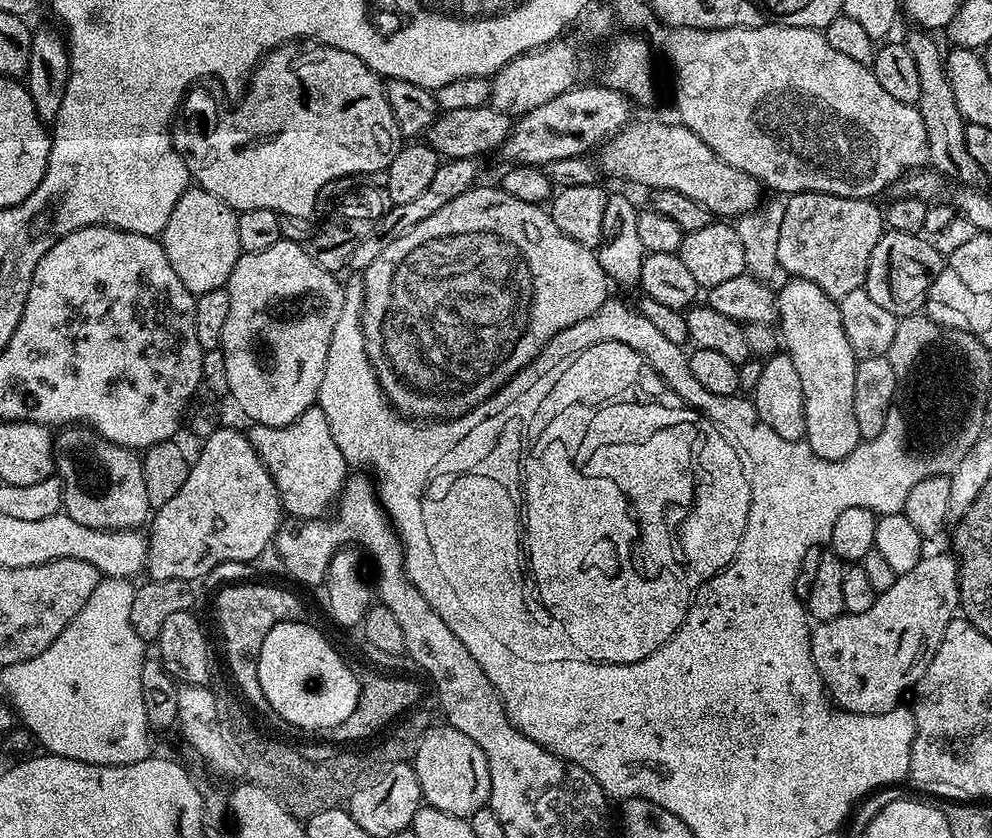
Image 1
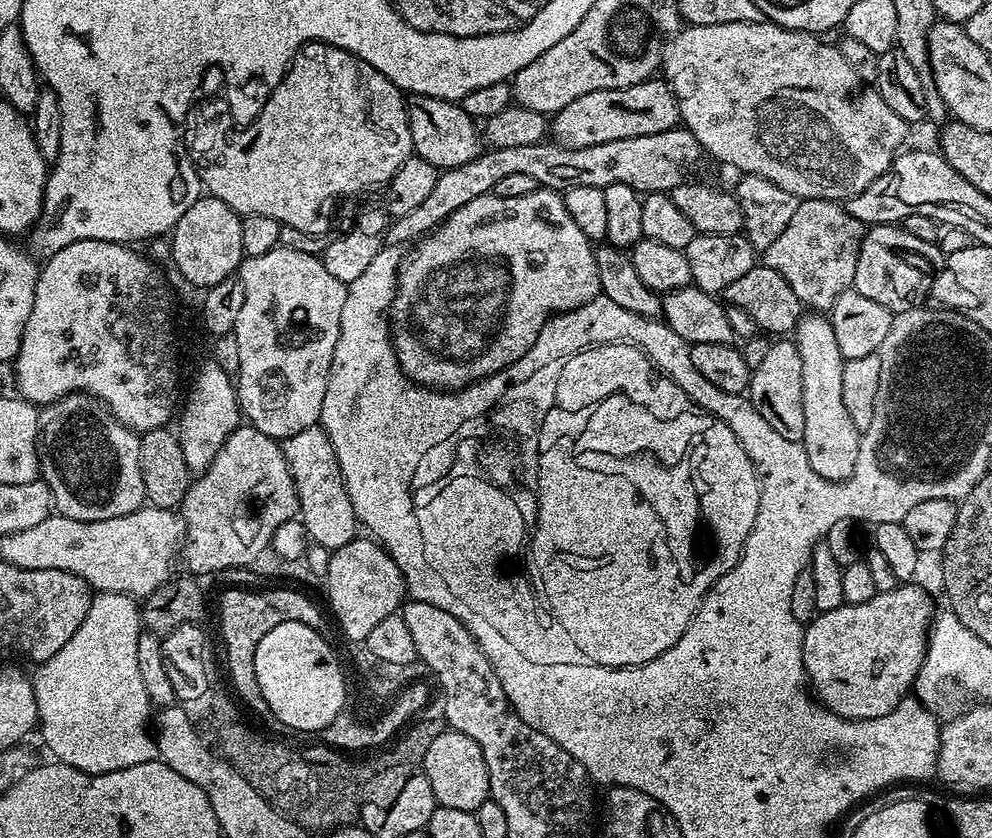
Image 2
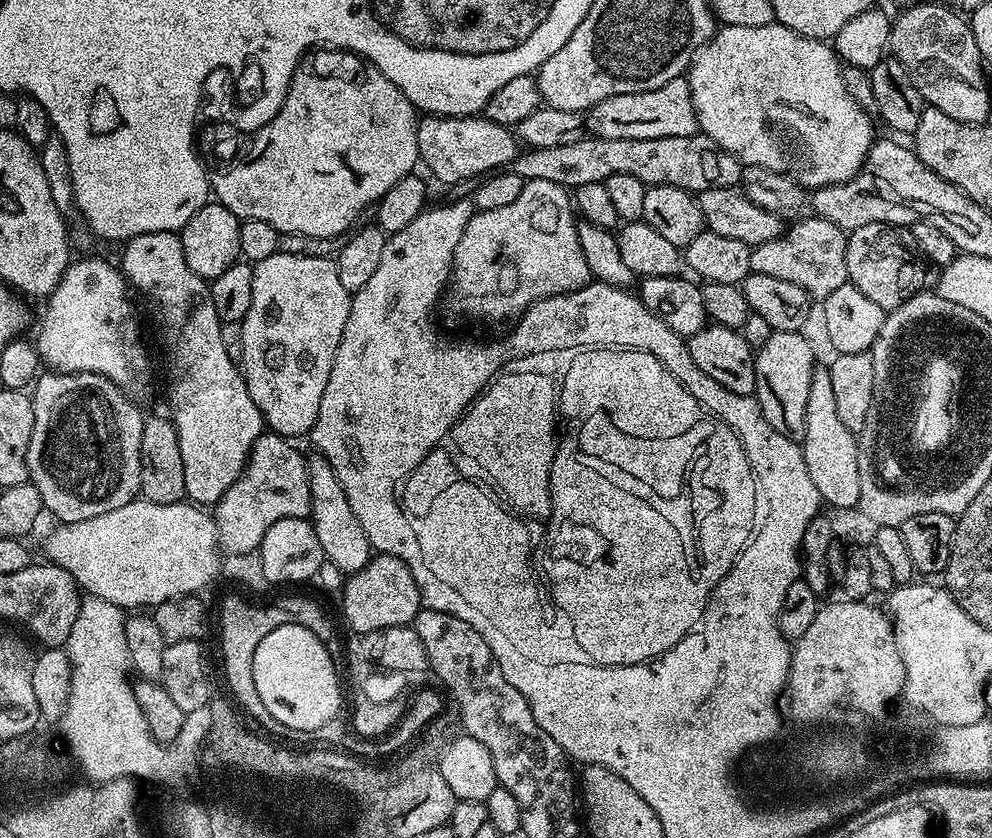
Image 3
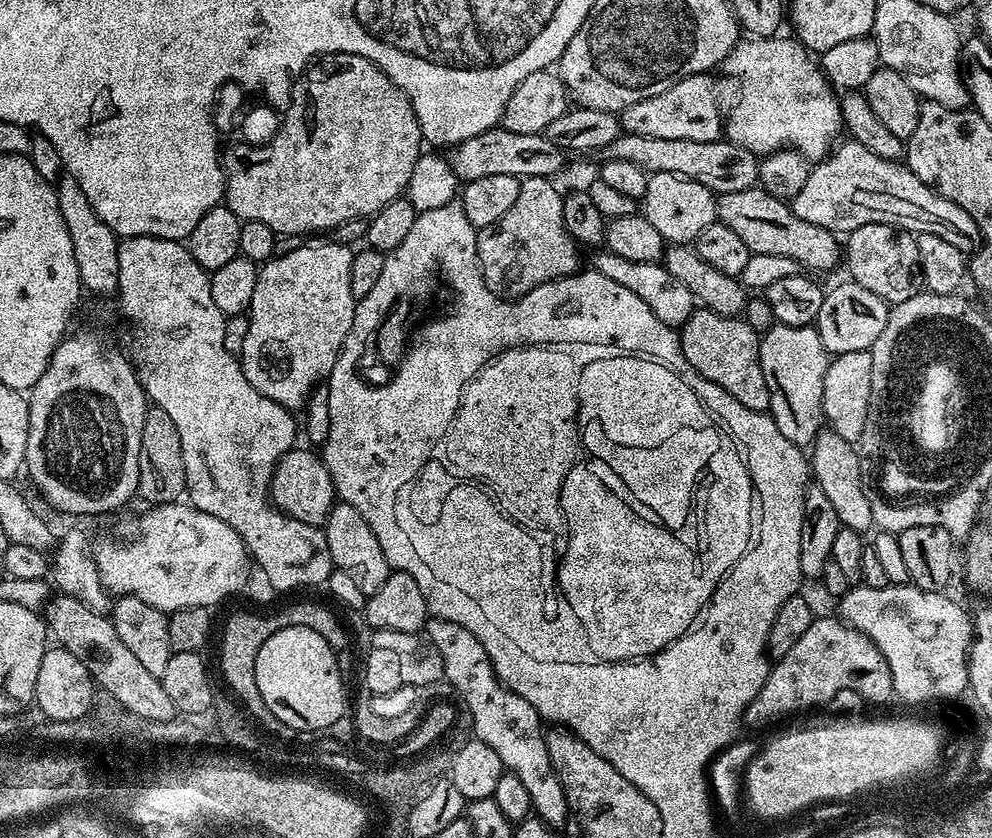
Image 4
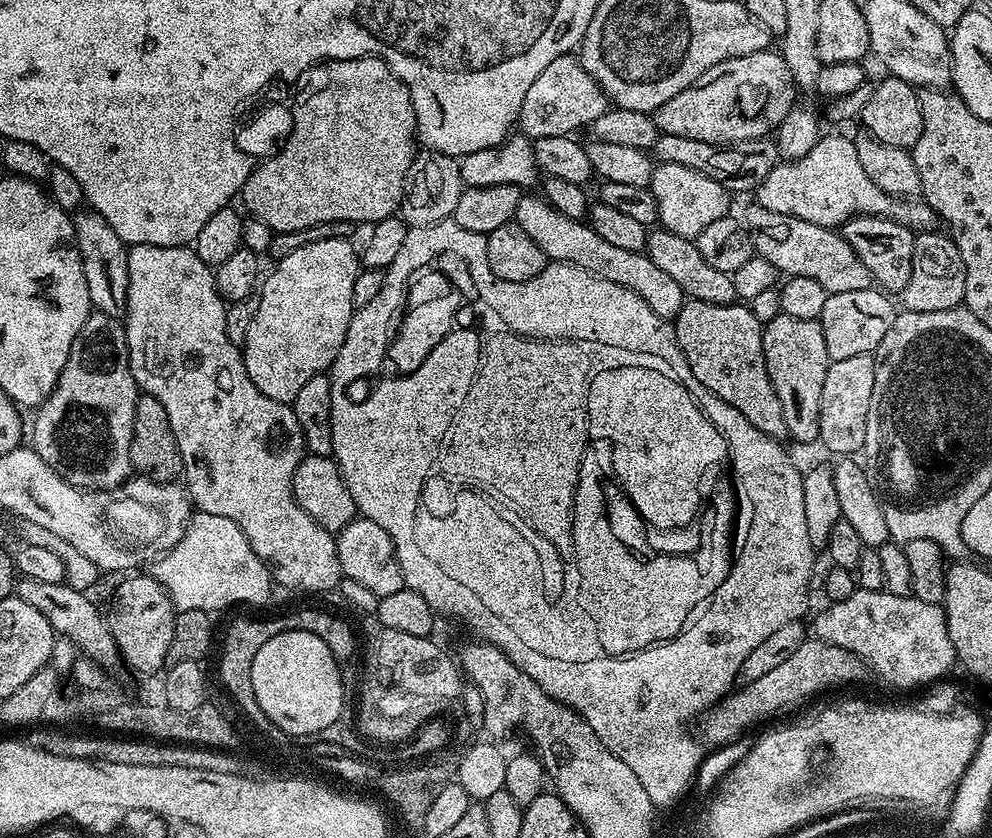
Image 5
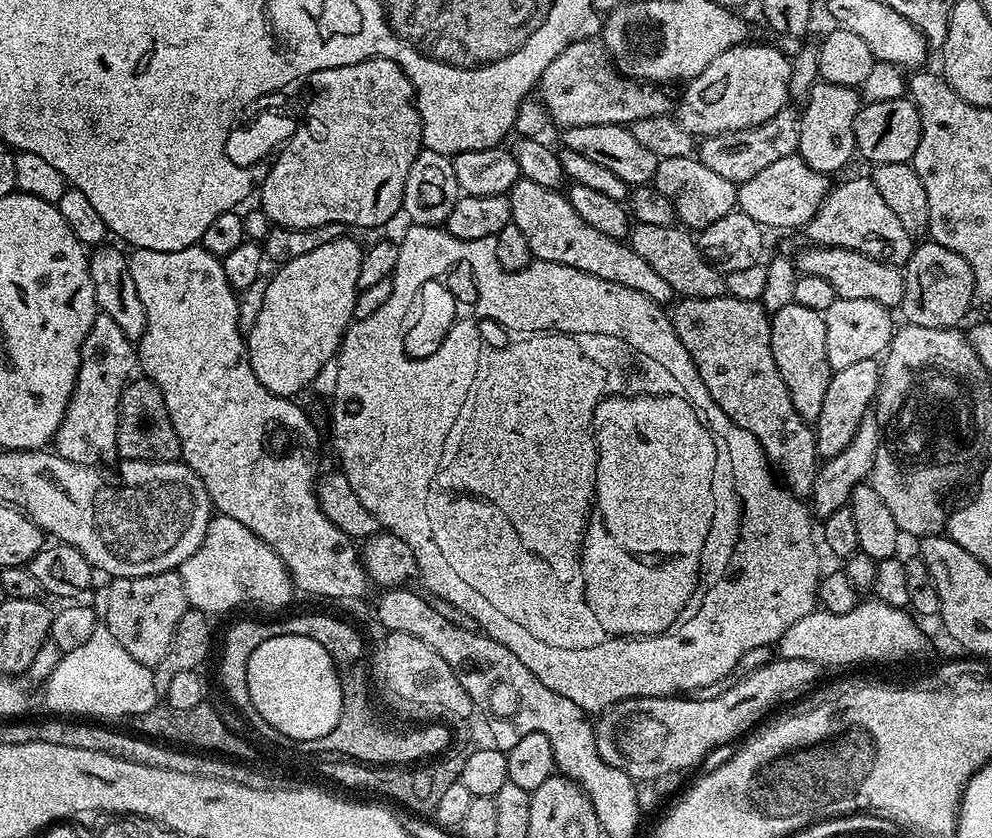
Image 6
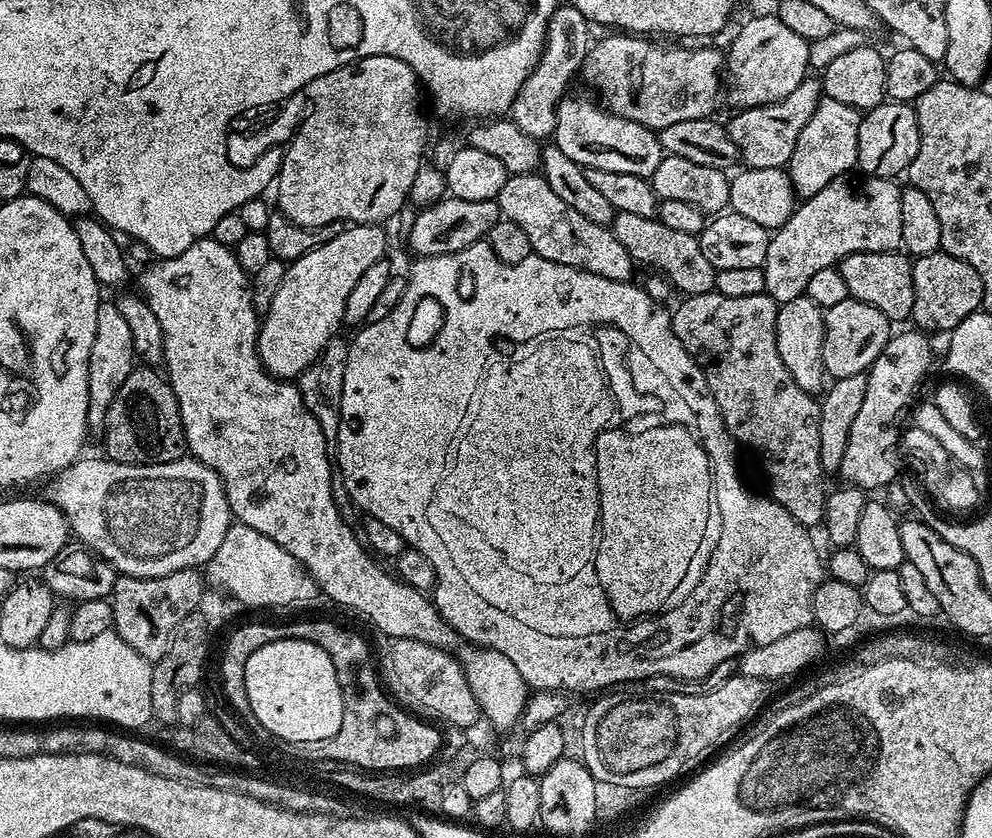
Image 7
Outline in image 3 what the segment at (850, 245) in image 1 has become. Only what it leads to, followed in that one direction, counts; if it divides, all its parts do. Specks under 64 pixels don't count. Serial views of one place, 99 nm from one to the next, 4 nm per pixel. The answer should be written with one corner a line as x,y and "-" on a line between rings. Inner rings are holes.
808,214
800,219
795,221
797,224
793,226
792,232
785,231
778,238
753,247
750,272
766,274
770,278
782,278
782,282
794,282
794,286
802,286
802,290
806,290
813,301
822,302
830,294
834,294
838,286
848,283
848,238
845,229
834,226
834,222
826,222
815,214

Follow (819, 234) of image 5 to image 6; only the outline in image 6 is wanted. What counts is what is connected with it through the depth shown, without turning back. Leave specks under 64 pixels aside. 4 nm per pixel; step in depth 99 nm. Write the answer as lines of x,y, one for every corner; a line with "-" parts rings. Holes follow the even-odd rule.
808,246
808,249
794,260
794,268
800,274
814,274
834,286
837,297
870,298
877,300
883,308
895,309
904,297
904,274
897,265
878,262
861,252
849,248
826,248
823,246

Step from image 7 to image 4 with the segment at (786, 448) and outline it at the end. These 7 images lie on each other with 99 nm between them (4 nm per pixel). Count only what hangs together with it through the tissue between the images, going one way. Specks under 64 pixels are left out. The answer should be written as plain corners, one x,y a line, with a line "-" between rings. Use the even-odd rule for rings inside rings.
697,307
678,331
686,362
690,362
690,366
694,366
694,370
702,374
702,378
714,382
714,386
722,386
722,390
738,398
742,406
768,412
770,390
766,390
766,378
760,365
760,336
746,321
738,316
722,318
722,314

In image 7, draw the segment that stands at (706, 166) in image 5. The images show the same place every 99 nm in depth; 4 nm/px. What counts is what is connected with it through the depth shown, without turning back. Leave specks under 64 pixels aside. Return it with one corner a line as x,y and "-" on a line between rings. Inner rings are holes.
806,78
798,86
798,90
786,94
773,104
741,108
735,113
732,121
727,121
726,127
730,134
730,142
734,142
739,159
744,168
784,168
790,154
794,154
794,146
798,142
798,134
802,134
802,126
810,122
810,114
818,110
822,99
822,84
819,79

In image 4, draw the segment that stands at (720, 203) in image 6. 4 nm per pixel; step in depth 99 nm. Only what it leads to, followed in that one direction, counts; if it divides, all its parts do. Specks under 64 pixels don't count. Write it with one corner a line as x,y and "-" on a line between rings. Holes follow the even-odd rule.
653,172
646,182
646,194
642,201
642,215
658,229
658,234
669,245
691,245
706,230
706,226
717,223
717,193
712,192
702,182
682,178
669,172

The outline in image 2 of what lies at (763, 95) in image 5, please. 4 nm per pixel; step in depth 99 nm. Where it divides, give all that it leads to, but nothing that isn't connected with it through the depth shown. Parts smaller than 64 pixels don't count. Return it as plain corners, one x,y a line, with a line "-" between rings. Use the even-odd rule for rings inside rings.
651,78
645,80
644,83
626,86
625,88
615,88
614,90
594,90
594,94
582,94
582,98
574,98
574,102
569,102
567,106
562,106
560,112
555,113
550,120
550,136
555,143
560,144
562,147
578,148
588,146
598,146
604,142
614,142
616,139
622,138
642,138
646,134
658,134
665,132
671,128
677,127
681,123
680,108
676,104
676,96
672,93
670,85
660,78

